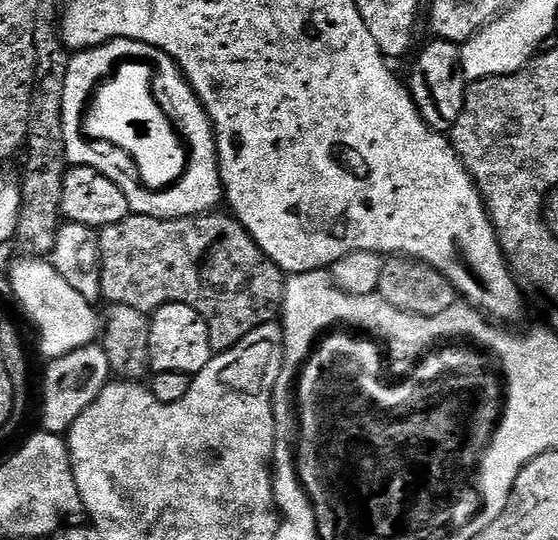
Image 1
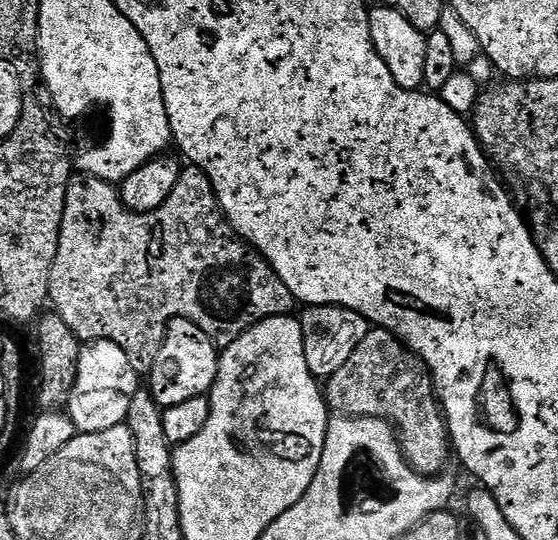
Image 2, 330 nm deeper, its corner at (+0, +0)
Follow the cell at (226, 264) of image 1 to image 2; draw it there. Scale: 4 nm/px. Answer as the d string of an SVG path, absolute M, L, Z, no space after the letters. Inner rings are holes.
M191 166L185 167L178 178L178 186L174 186L174 194L166 198L166 202L158 210L153 212L132 212L122 202L119 187L111 180L94 178L83 174L73 175L68 181L66 190L66 206L62 214L62 226L60 227L60 241L58 242L58 254L54 258L54 270L50 270L50 290L48 298L55 315L66 322L73 335L81 342L91 342L94 340L109 340L114 342L130 358L130 366L134 366L137 374L147 374L152 371L154 358L158 358L158 350L164 341L164 330L172 320L186 318L198 326L209 336L212 343L217 346L227 346L233 344L247 328L254 327L258 322L266 318L275 316L287 316L293 311L294 301L286 282L278 278L278 274L268 264L267 258L260 255L251 244L240 239L232 228L232 223L226 219L220 203L216 197L216 191L212 189L212 183L208 175L201 168Z

